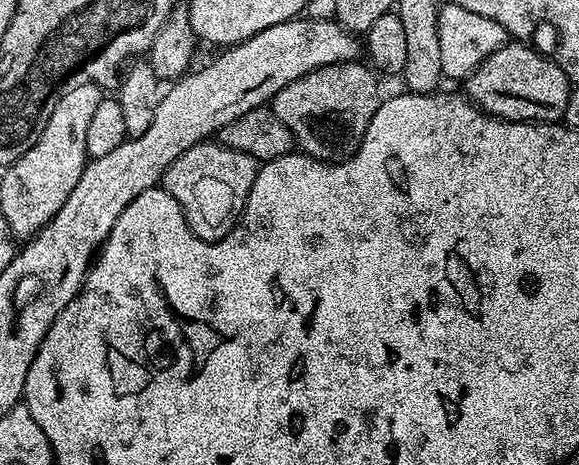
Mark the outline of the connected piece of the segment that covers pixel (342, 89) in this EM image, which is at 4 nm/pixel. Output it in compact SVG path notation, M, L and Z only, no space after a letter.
M355 61L320 66L307 72L307 76L299 76L299 80L287 84L273 97L271 109L291 128L300 153L318 158L320 162L339 162L350 158L361 147L379 105L378 75L368 65L361 65Z

